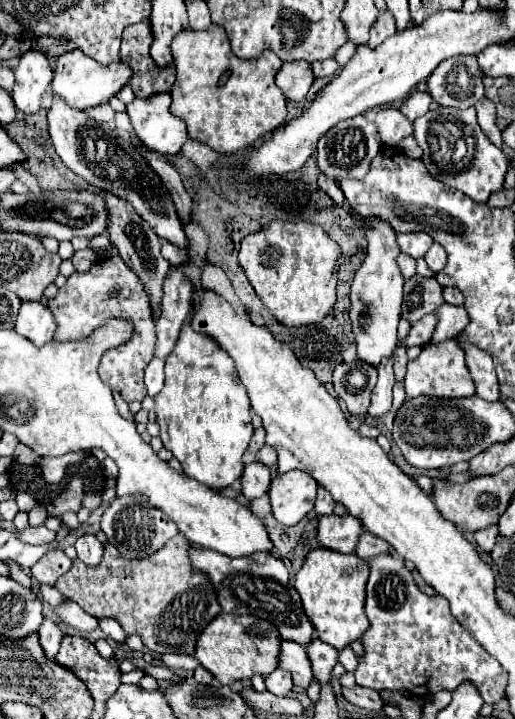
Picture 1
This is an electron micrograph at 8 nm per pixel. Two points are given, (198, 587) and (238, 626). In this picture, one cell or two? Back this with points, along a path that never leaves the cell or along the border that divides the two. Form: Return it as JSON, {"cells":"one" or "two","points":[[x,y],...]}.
{"cells":"two","points":[[194,656],[198,638],[203,634],[205,627],[222,614]]}

